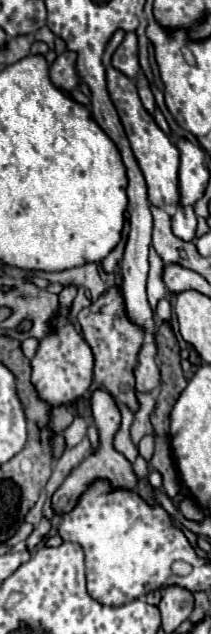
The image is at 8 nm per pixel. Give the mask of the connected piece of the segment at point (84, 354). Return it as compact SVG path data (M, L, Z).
M66 286L60 292L60 308L54 314L54 318L50 320L52 330L38 342L38 350L36 350L34 358L30 360L30 366L32 366L30 382L34 382L34 388L38 390L38 398L42 398L42 402L50 402L50 408L76 402L78 398L86 396L88 388L92 386L94 354L88 346L88 342L78 332L76 324L70 322L70 318L68 318L74 296L76 296L74 286Z

